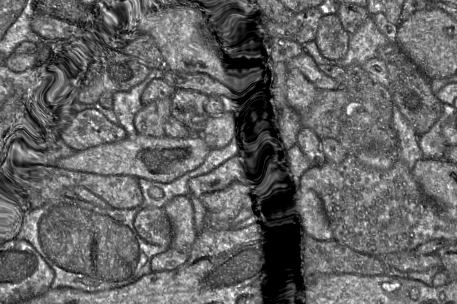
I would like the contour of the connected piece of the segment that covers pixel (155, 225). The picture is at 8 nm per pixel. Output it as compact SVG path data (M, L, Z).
M148 207L140 210L135 216L134 226L147 242L171 246L173 228L164 208Z

